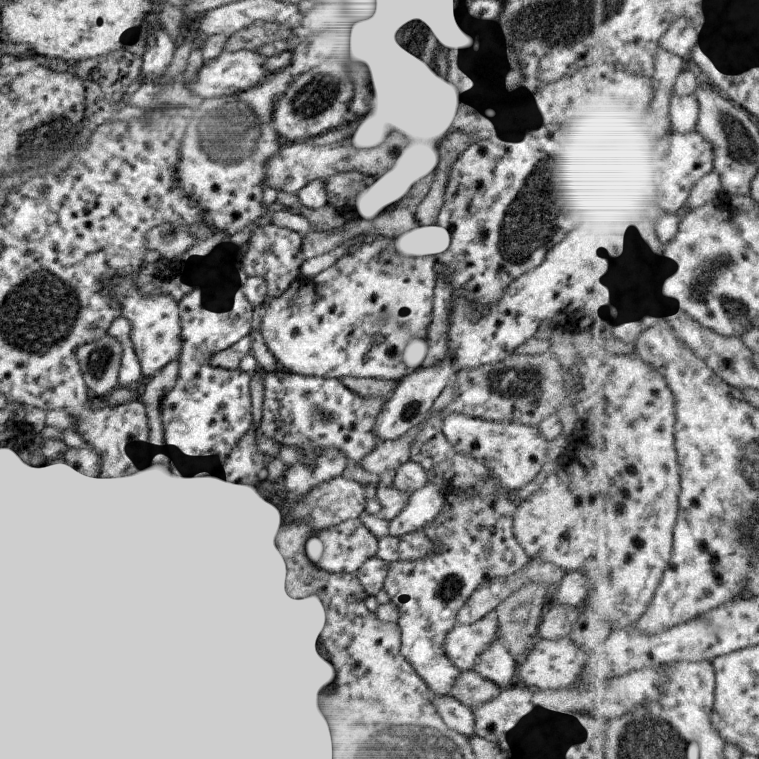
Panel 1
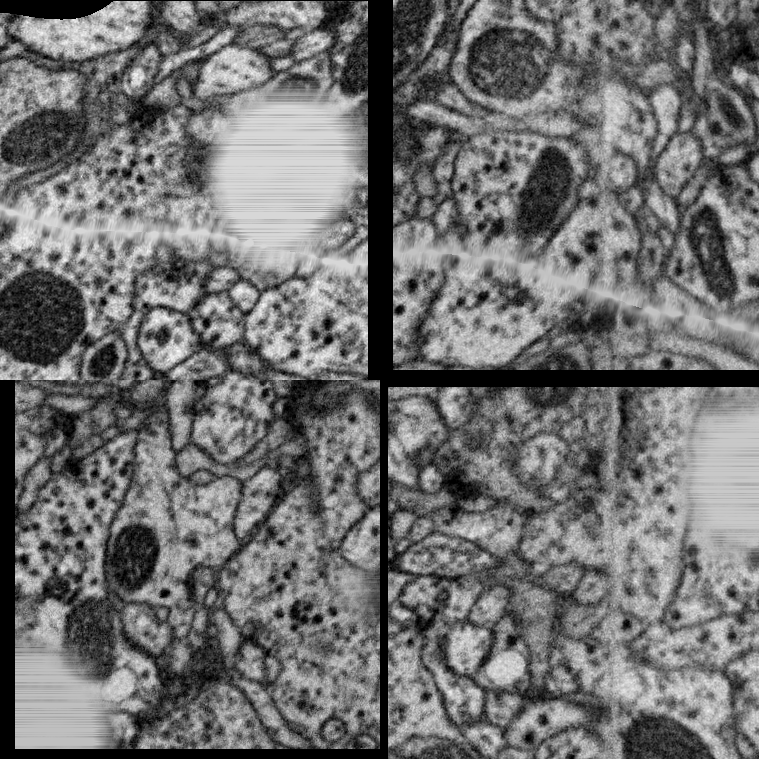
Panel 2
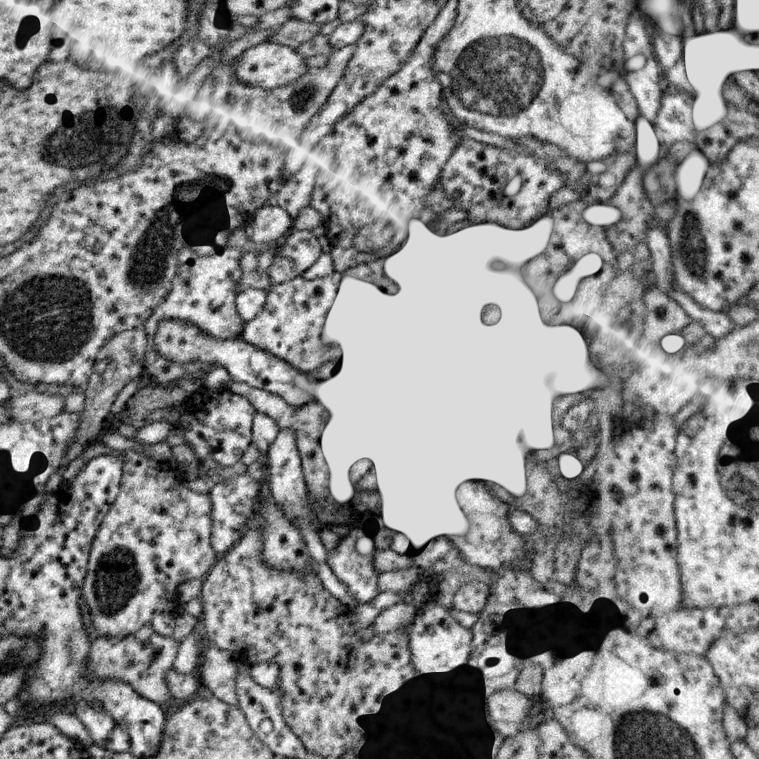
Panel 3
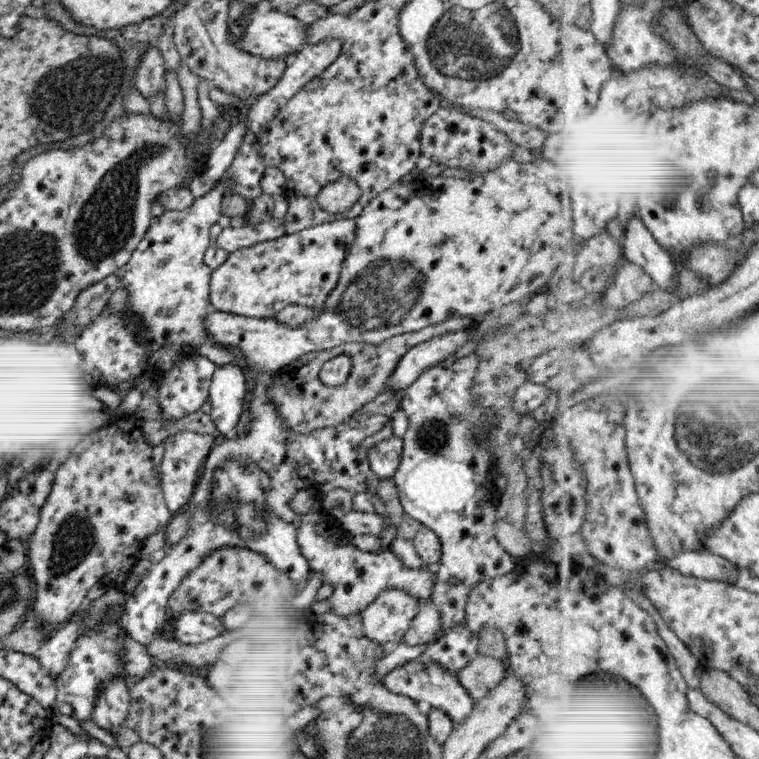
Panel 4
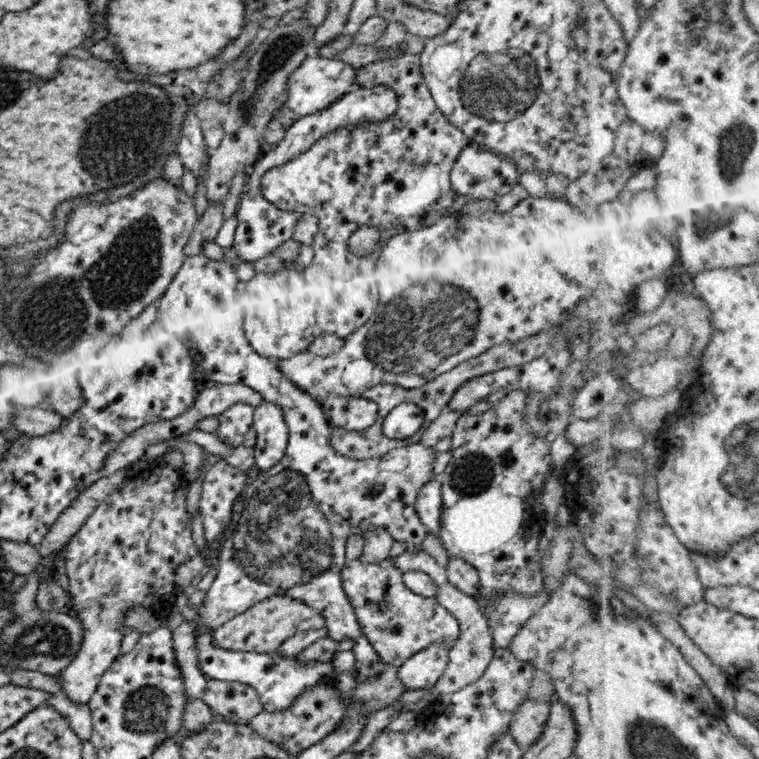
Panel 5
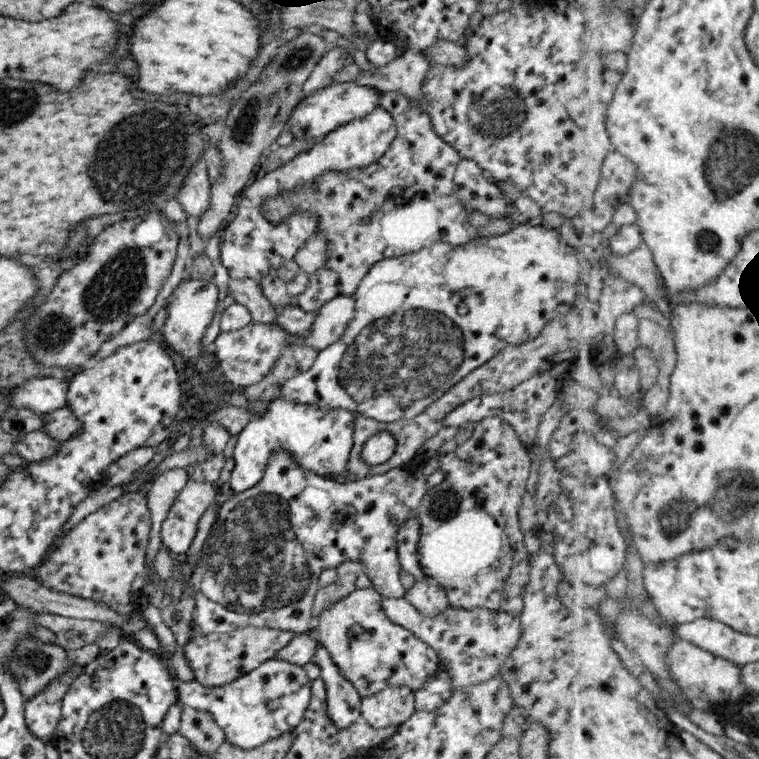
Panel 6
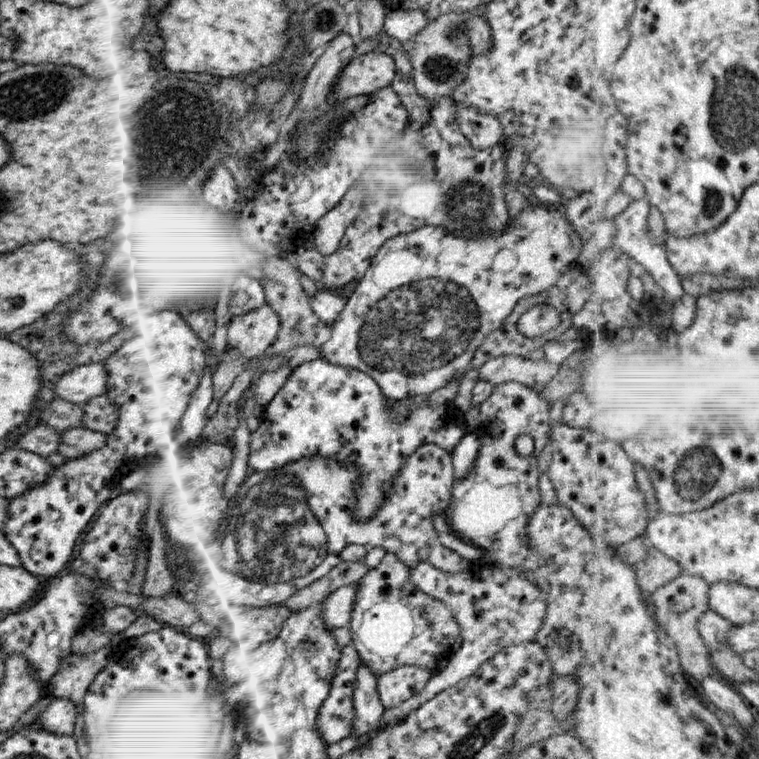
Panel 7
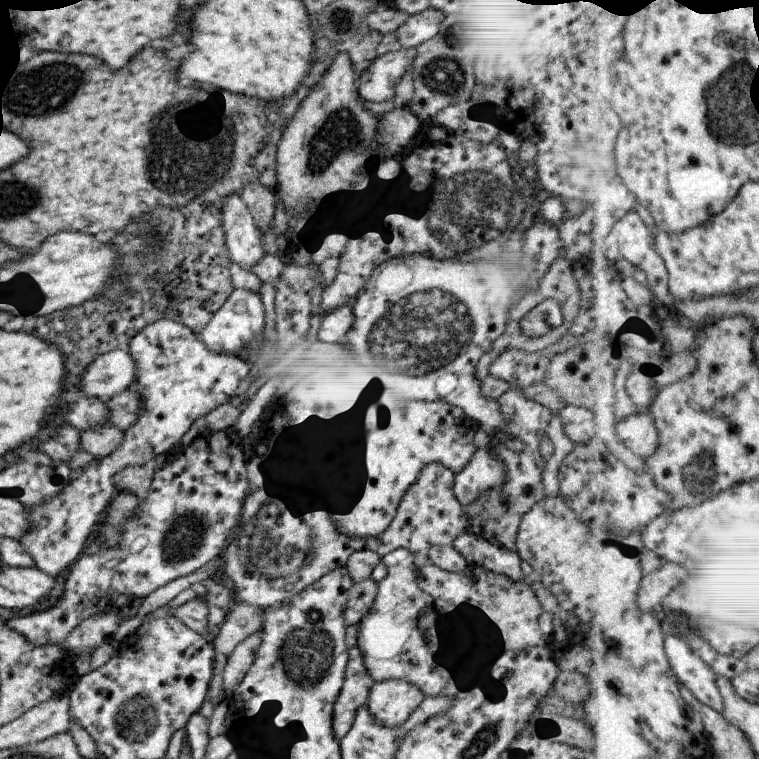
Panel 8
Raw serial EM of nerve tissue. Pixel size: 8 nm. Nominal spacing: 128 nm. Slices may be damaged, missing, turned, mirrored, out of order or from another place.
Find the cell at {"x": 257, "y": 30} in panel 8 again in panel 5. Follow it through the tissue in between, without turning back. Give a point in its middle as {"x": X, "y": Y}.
{"x": 176, "y": 21}

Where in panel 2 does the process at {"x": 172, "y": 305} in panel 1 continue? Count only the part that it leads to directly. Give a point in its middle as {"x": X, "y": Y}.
{"x": 164, "y": 339}

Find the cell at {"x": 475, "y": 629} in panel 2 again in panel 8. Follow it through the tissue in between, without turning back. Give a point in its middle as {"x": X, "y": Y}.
{"x": 391, "y": 703}

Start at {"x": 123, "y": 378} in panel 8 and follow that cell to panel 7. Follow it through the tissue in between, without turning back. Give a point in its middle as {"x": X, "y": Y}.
{"x": 77, "y": 386}

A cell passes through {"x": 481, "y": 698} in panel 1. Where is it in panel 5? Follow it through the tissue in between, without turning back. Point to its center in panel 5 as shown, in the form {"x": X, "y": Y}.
{"x": 527, "y": 722}

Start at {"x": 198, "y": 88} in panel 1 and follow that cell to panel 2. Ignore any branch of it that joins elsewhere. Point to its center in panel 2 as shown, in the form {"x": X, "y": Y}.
{"x": 234, "y": 69}

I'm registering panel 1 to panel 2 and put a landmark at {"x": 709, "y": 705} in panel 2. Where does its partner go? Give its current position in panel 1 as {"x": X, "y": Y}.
{"x": 694, "y": 696}

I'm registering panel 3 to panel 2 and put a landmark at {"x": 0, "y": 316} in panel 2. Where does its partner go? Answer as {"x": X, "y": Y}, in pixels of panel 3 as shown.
{"x": 10, "y": 316}

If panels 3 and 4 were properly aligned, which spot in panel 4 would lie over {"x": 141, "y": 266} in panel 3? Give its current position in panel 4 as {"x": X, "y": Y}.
{"x": 102, "y": 222}

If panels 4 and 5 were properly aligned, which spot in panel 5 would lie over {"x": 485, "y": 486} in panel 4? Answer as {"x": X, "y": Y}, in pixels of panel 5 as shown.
{"x": 525, "y": 523}

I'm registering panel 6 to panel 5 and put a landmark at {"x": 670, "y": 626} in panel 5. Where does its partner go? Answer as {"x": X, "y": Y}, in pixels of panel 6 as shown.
{"x": 641, "y": 659}

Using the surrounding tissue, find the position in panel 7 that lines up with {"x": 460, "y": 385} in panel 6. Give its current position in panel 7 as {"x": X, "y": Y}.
{"x": 475, "y": 352}

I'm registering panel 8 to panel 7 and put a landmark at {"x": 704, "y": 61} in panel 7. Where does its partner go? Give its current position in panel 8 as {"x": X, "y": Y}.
{"x": 705, "y": 67}

